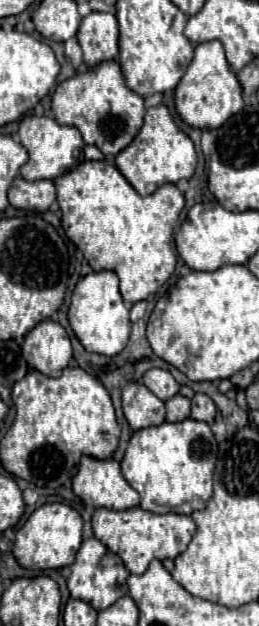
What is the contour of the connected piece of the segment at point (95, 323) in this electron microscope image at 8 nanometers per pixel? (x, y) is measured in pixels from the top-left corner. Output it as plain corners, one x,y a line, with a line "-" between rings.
99,271
89,273
87,277
79,279
69,307
69,325
85,351
99,353
113,357
115,353
121,353
127,345
131,323
129,323
129,307
125,305
121,293
119,293
119,279
111,271

